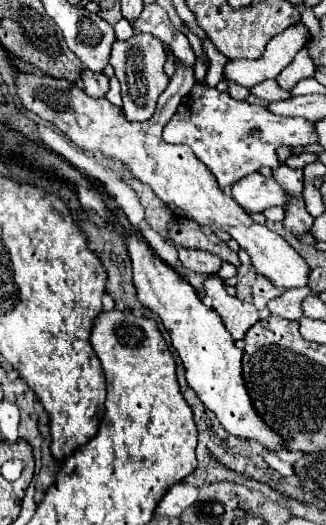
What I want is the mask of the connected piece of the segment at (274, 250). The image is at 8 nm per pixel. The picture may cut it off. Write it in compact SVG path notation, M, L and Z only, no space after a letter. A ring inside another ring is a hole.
M175 59L175 65L177 65L177 71L171 77L167 89L163 91L163 101L159 101L157 111L145 123L127 121L121 109L117 109L117 105L111 105L111 101L107 101L105 97L103 99L89 97L83 89L79 89L75 83L65 81L65 79L53 79L53 77L19 71L17 91L19 91L23 105L31 113L55 125L77 147L91 151L91 153L99 151L109 159L117 159L125 163L139 181L151 185L151 189L161 201L175 205L177 209L183 211L185 217L197 221L203 227L211 227L213 231L215 229L227 231L243 249L247 249L255 271L267 277L269 281L273 281L273 285L283 287L283 289L305 287L307 277L309 277L309 265L303 261L303 257L295 249L291 249L291 245L281 235L273 233L261 223L255 223L245 213L245 209L241 209L233 201L233 197L225 195L219 189L215 177L209 173L209 169L201 165L201 161L193 155L193 151L187 145L167 145L161 139L161 129L165 127L169 117L173 117L181 99L195 85L193 69L185 69L185 65L181 65L181 61L177 59Z

